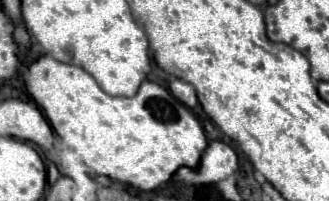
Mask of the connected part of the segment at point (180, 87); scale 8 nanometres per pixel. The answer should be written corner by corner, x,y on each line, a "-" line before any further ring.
172,79
170,81
170,91
172,91
172,95
178,99
178,101
182,101
186,107
196,107
198,105
198,97
196,97
196,91
194,91
194,87
190,85
190,83
186,83
186,81
180,81
180,79

